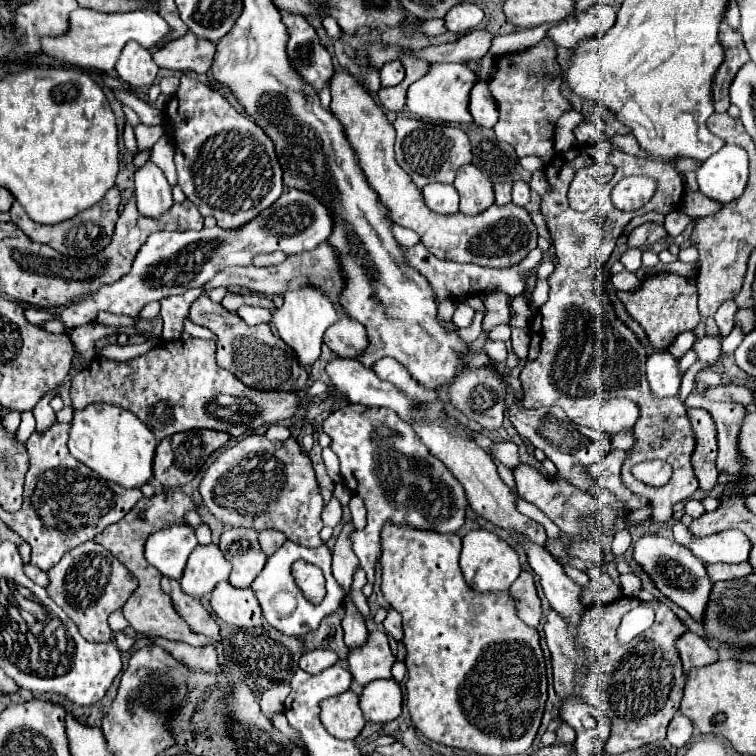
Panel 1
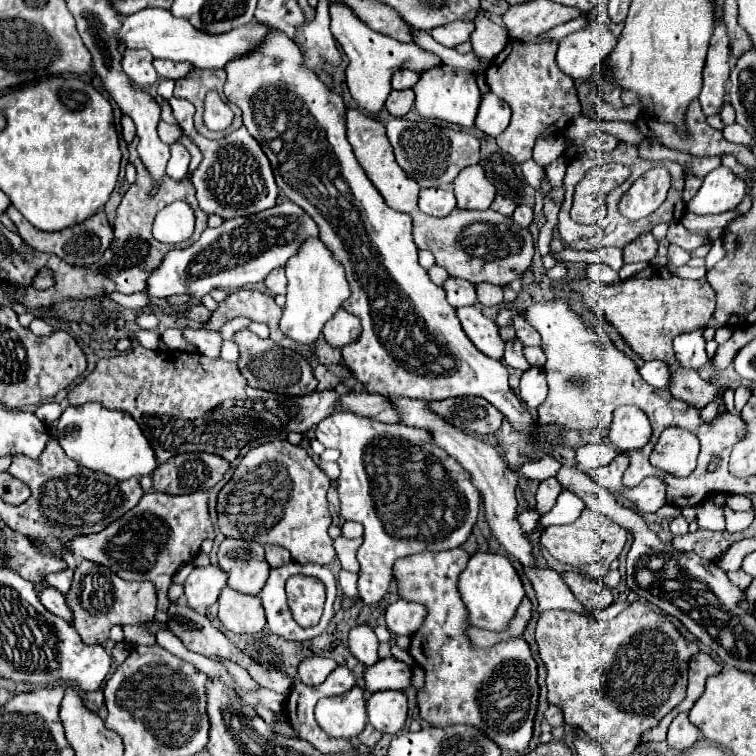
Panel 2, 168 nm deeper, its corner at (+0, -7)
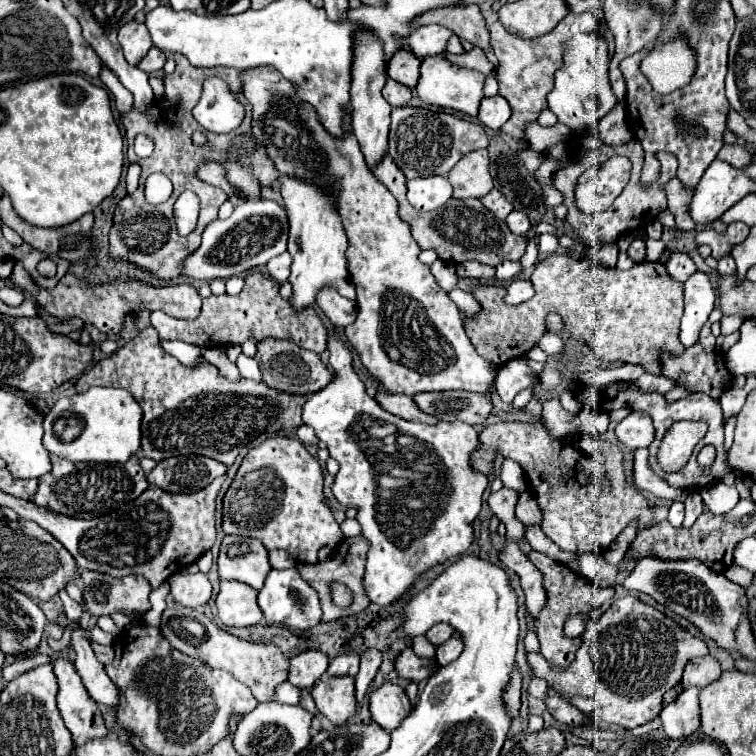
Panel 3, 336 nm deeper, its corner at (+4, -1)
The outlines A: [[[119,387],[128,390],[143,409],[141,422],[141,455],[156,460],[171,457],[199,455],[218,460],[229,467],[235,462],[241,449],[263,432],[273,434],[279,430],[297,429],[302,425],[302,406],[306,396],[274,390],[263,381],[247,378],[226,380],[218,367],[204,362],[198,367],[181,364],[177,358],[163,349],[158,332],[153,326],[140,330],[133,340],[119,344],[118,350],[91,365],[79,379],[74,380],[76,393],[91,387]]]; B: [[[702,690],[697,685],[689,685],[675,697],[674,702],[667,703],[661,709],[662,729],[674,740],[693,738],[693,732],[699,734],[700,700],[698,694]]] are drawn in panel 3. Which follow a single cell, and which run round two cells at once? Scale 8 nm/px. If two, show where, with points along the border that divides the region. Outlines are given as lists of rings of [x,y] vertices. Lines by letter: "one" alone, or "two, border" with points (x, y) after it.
A: one
B: one

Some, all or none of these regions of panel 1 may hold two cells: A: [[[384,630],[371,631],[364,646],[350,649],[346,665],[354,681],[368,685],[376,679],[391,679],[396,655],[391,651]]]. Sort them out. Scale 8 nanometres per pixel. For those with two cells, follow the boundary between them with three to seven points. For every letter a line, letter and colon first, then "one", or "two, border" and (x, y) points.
A: one

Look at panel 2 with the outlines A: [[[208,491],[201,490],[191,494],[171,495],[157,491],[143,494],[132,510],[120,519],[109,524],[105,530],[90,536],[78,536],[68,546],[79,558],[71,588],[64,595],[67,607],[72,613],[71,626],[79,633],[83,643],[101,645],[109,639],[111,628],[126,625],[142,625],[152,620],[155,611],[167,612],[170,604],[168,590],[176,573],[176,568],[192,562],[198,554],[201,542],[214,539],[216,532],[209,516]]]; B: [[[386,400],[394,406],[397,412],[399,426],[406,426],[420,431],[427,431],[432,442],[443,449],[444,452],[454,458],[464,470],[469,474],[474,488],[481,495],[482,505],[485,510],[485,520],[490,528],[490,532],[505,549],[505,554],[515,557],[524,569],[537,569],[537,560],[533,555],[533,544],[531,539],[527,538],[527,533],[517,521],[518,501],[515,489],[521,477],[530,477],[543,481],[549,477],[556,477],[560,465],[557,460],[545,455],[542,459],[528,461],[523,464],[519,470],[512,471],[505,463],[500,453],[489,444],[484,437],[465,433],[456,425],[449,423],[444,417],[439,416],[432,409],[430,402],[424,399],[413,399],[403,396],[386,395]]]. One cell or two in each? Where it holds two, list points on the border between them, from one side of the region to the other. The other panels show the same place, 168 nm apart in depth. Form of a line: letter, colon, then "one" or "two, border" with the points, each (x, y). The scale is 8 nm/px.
A: two, border (79, 559), (91, 559), (101, 563), (125, 580), (149, 581), (155, 589), (156, 609)
B: one

